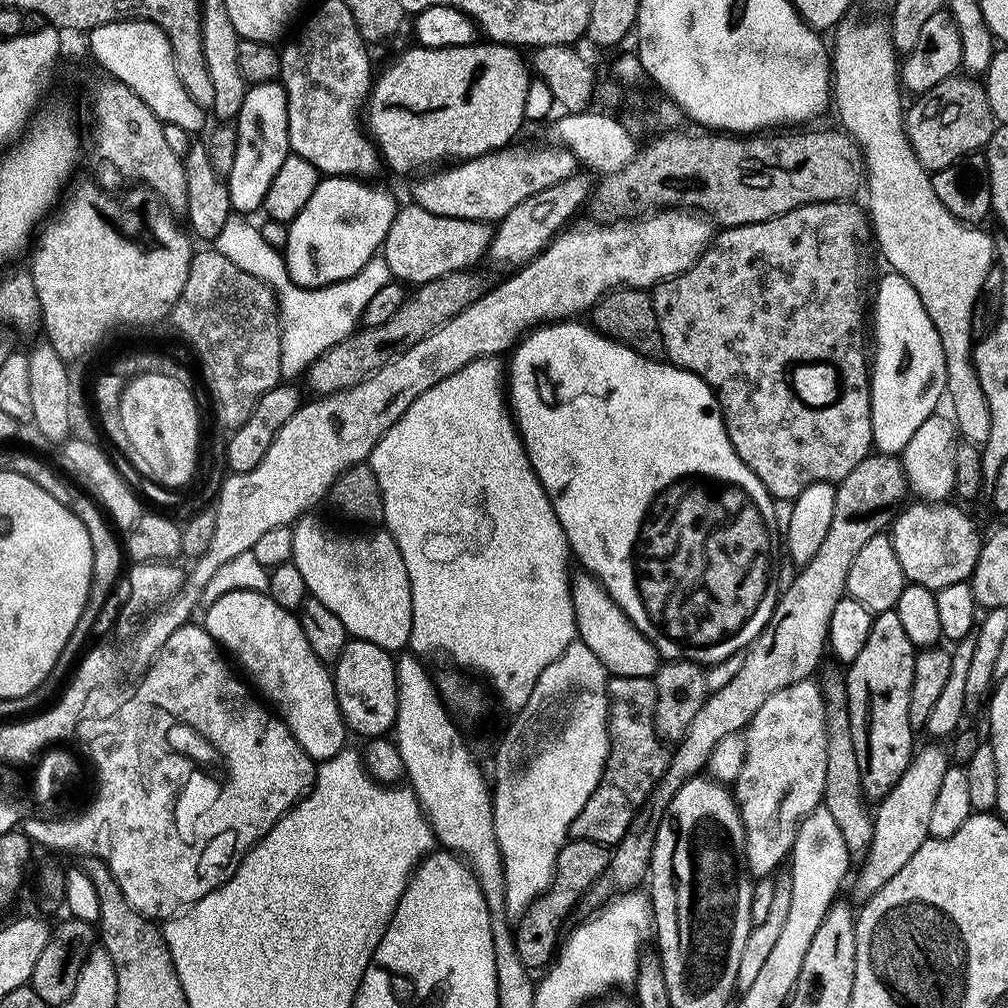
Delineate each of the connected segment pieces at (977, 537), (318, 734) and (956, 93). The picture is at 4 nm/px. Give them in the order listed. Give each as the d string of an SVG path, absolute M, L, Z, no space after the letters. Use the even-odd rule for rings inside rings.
M952 502L913 503L909 503L890 525L892 545L898 562L902 562L905 581L935 590L968 580L978 562L982 543L982 532L976 529L975 522Z
M234 590L230 594L222 594L222 598L211 601L207 605L208 613L202 619L202 626L211 634L221 649L236 655L235 663L248 671L247 679L258 689L259 695L278 713L287 724L294 738L304 747L306 754L317 762L334 758L345 751L344 713L340 711L340 703L336 701L336 685L329 665L323 664L310 650L310 642L306 642L306 634L302 634L299 619L289 609L278 606L265 593Z
M968 74L946 78L937 88L923 93L906 108L904 130L922 166L930 173L957 164L971 152L981 151L994 131L986 90L979 79Z

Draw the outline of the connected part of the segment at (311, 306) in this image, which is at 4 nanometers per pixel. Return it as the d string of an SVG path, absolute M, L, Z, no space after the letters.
M234 214L222 226L218 238L214 242L214 251L222 254L222 258L230 258L234 266L246 270L246 274L254 274L266 286L276 293L276 305L280 308L280 337L282 338L282 370L281 377L303 377L308 368L330 346L342 342L357 331L361 323L360 315L368 308L368 303L393 279L390 267L383 255L372 257L358 274L348 280L340 280L337 284L328 284L324 288L304 288L295 284L288 273L288 263L284 260L281 249L269 246L255 223L251 224L244 214Z

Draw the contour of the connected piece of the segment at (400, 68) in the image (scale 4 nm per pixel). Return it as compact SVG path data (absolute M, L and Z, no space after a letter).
M491 42L457 48L411 47L394 57L392 65L373 79L366 101L366 131L387 167L389 164L396 172L419 173L441 162L473 160L475 156L498 152L515 141L512 139L526 124L524 111L530 79L529 65L525 57L520 57L519 47Z

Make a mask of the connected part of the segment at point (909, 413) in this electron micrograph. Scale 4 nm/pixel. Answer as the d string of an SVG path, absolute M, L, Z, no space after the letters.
M891 270L885 271L880 285L874 288L874 303L870 308L870 328L876 331L876 356L870 360L870 387L872 389L872 443L880 454L900 454L914 436L918 426L928 416L937 411L940 396L945 395L946 354L942 354L942 338L938 338L938 330L934 330L934 322L930 322L930 314L926 314L926 306L922 306L922 298L918 298L918 290L902 278L902 274Z

